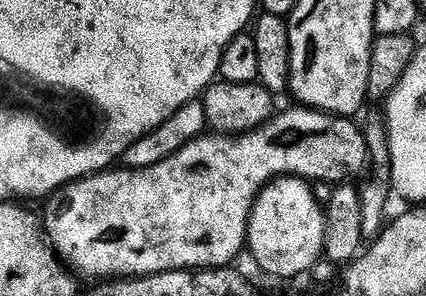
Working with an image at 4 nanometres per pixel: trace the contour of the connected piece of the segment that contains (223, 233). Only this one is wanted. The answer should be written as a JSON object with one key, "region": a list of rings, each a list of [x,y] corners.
{"region":[[[295,108],[277,113],[272,121],[264,123],[258,130],[253,130],[251,134],[241,134],[239,136],[201,136],[196,138],[186,148],[182,148],[174,156],[154,164],[150,168],[141,170],[129,170],[127,168],[109,168],[98,174],[89,174],[88,177],[69,182],[63,187],[62,195],[64,199],[60,202],[60,207],[56,210],[56,215],[52,219],[47,219],[46,228],[50,233],[53,245],[65,256],[69,258],[82,270],[88,274],[108,274],[104,276],[147,276],[150,274],[165,274],[168,270],[207,270],[209,268],[224,268],[239,256],[240,250],[245,249],[248,237],[248,217],[252,215],[252,206],[256,202],[256,196],[273,181],[277,176],[309,176],[316,174],[320,182],[332,182],[331,184],[343,184],[352,180],[355,174],[360,174],[364,170],[364,165],[370,159],[368,140],[365,131],[359,130],[355,126],[353,119],[348,116],[337,116],[335,114],[325,114],[323,110],[311,108]]]}

